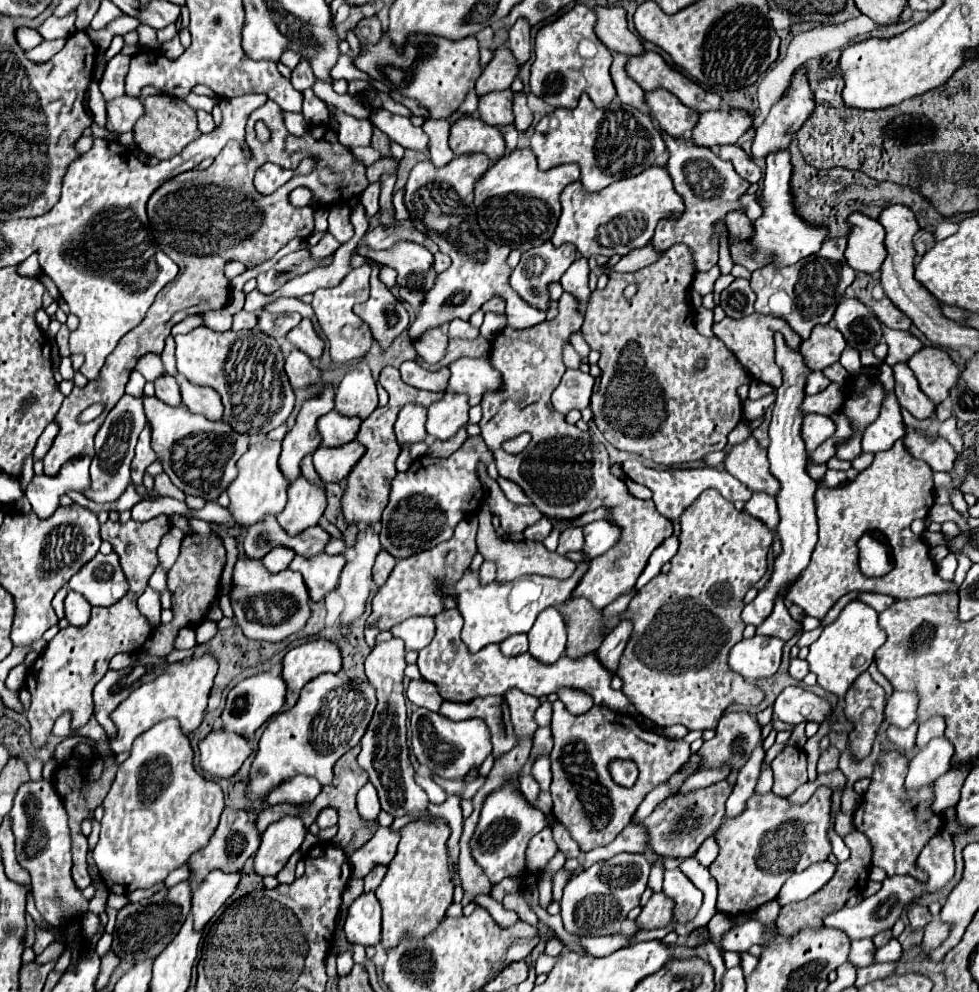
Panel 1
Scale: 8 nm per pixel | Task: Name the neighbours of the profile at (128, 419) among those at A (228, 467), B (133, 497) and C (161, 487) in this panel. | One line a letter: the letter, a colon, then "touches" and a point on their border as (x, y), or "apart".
A: touches (144, 412)
B: touches (112, 501)
C: apart

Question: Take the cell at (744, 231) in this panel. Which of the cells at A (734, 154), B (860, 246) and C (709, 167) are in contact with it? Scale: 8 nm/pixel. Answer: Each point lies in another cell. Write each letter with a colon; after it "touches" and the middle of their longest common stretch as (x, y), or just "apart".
A: apart
B: apart
C: touches (730, 212)

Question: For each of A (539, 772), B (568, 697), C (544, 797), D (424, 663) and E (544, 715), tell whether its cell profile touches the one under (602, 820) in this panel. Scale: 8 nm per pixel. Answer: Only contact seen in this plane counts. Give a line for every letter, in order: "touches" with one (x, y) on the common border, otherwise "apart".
A: touches (551, 771)
B: touches (571, 712)
C: touches (552, 801)
D: touches (616, 711)
E: touches (551, 714)

